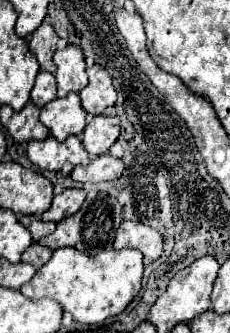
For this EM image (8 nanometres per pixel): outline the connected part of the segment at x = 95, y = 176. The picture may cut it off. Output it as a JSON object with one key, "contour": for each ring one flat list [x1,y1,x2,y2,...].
{"contour":[[104,153,96,159,92,159,86,167,74,167,70,177,78,183,100,183,100,181,114,181,122,175,124,163,120,159,114,159,112,155]]}

